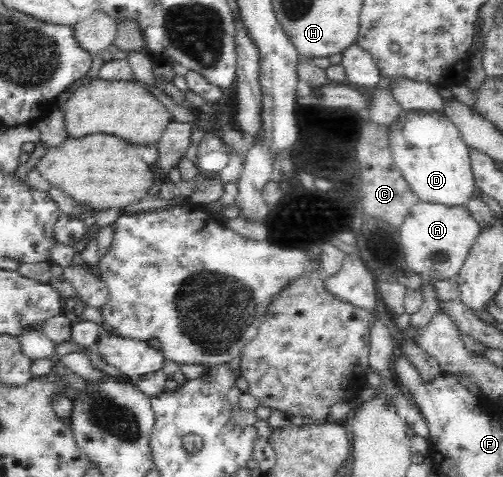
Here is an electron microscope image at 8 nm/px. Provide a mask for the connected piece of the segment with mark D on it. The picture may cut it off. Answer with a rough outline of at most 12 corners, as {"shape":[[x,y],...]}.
{"shape":[[402,112],[392,155],[421,203],[467,209],[468,144],[446,115]]}

